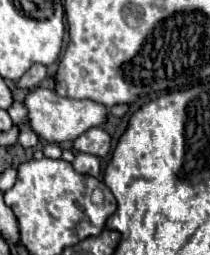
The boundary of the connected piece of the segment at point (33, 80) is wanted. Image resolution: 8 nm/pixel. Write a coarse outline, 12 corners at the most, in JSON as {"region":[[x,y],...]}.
{"region":[[36,63],[22,75],[18,87],[34,89],[46,77],[46,65]]}

